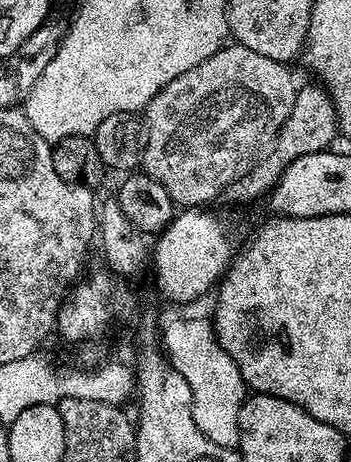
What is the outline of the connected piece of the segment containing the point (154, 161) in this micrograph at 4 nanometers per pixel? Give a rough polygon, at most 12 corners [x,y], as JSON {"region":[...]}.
{"region":[[230,45],[153,96],[142,173],[220,197],[295,103],[288,63]]}

